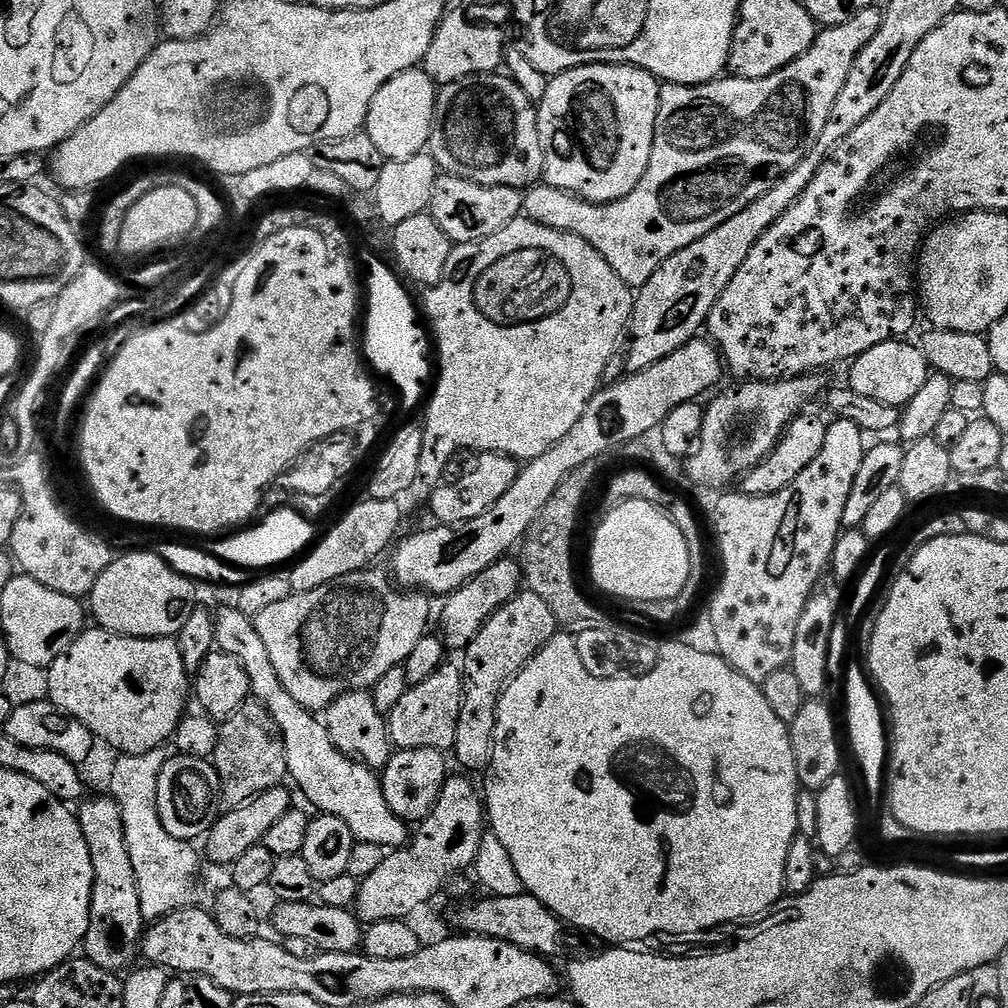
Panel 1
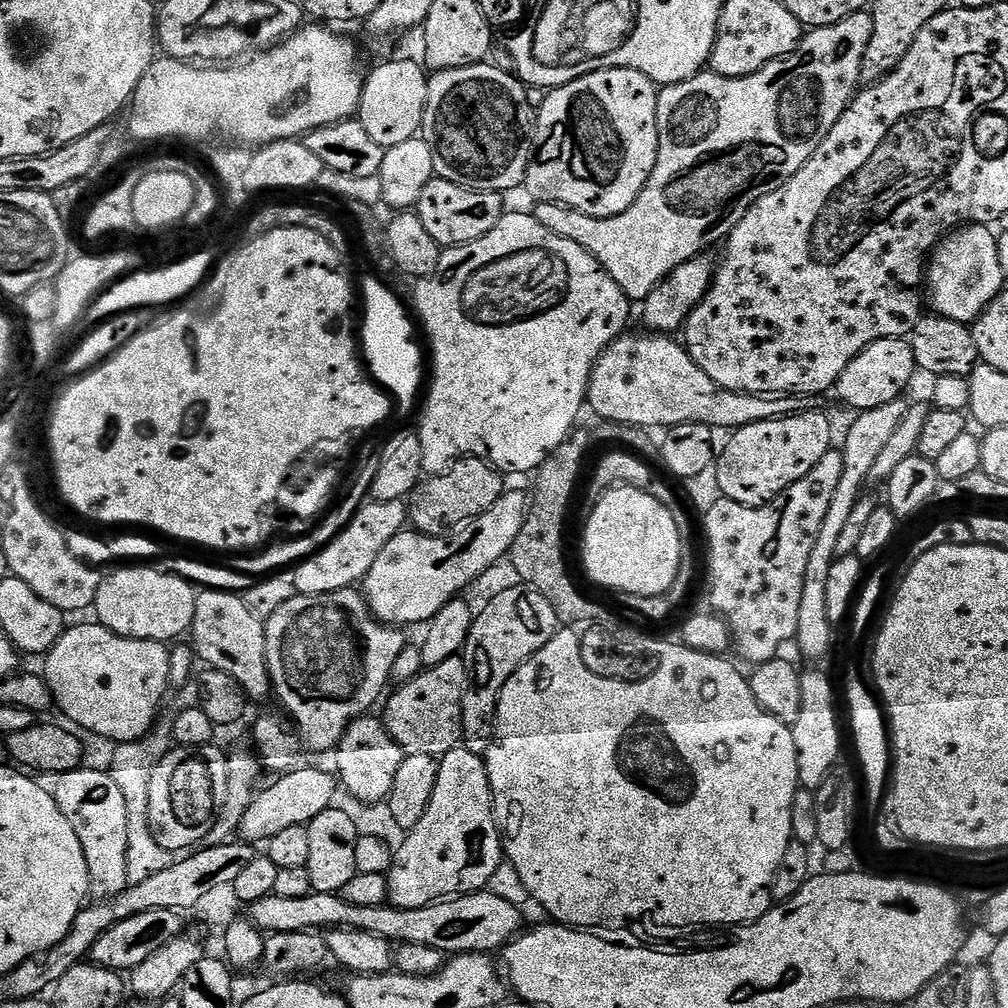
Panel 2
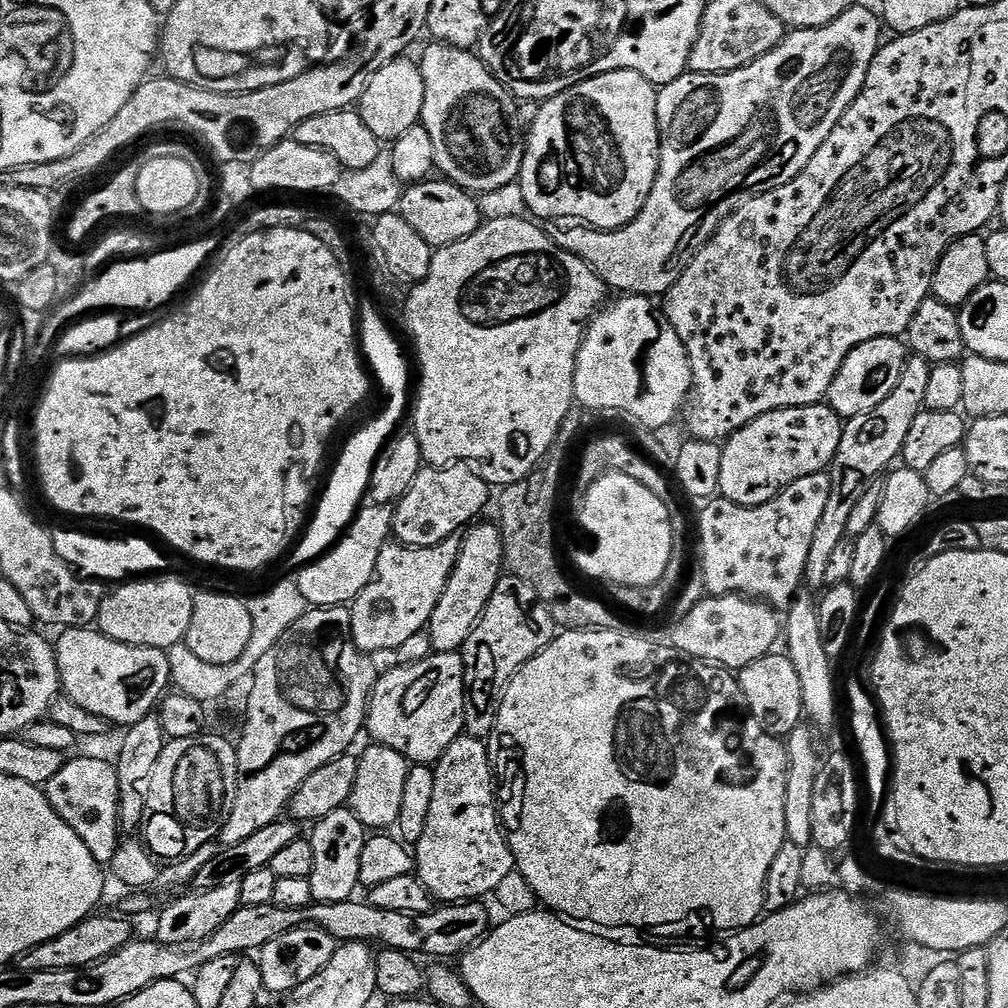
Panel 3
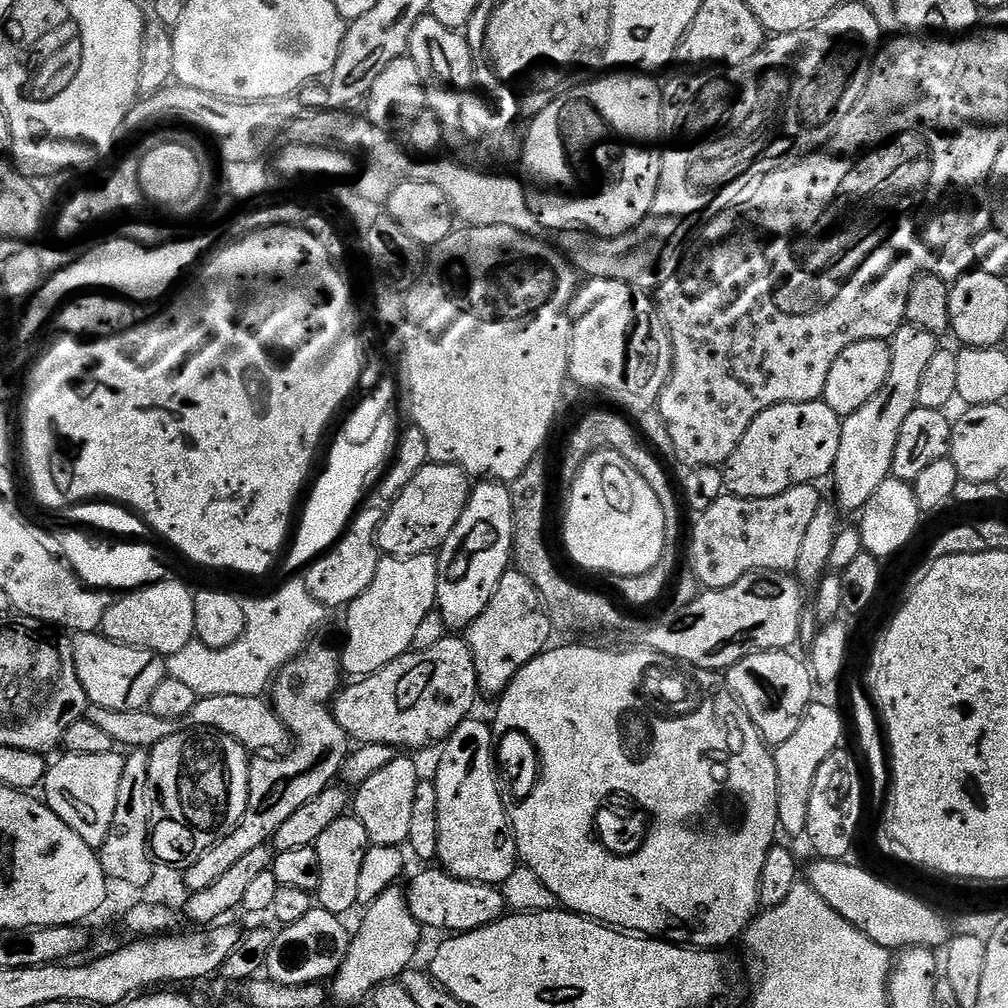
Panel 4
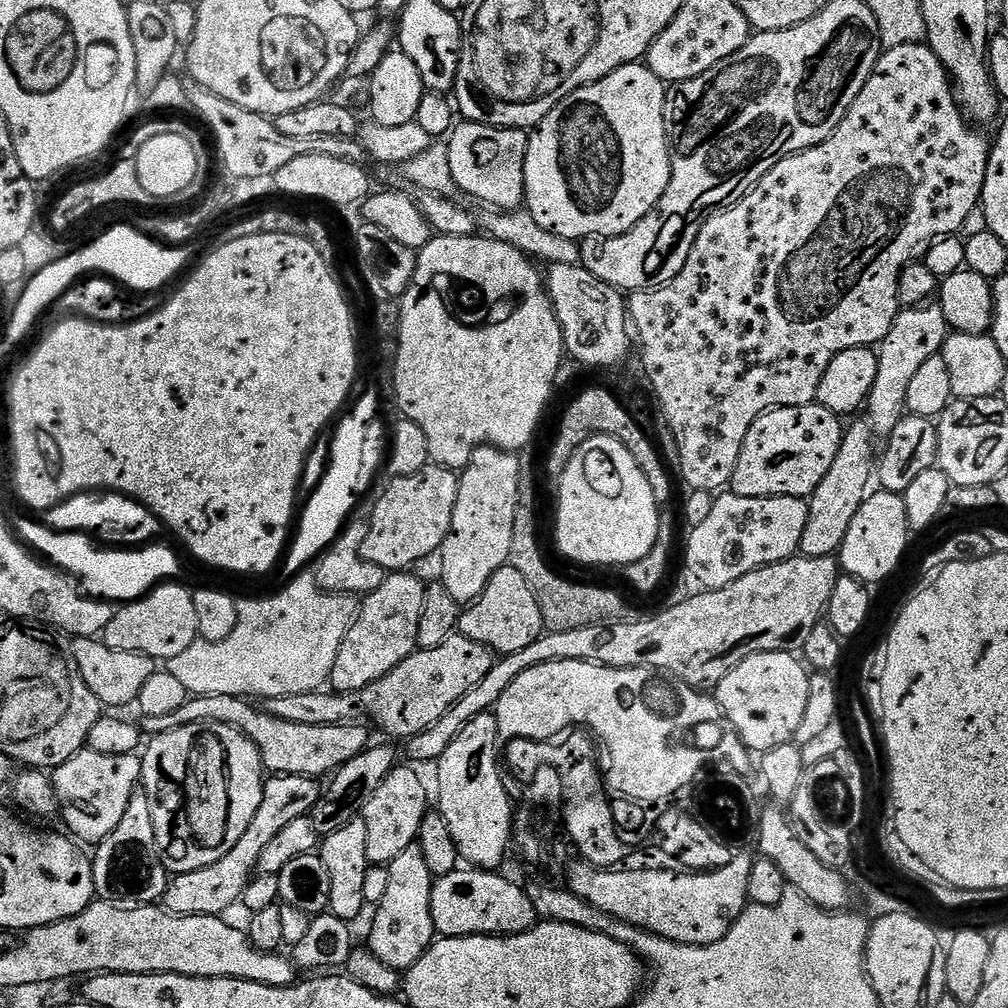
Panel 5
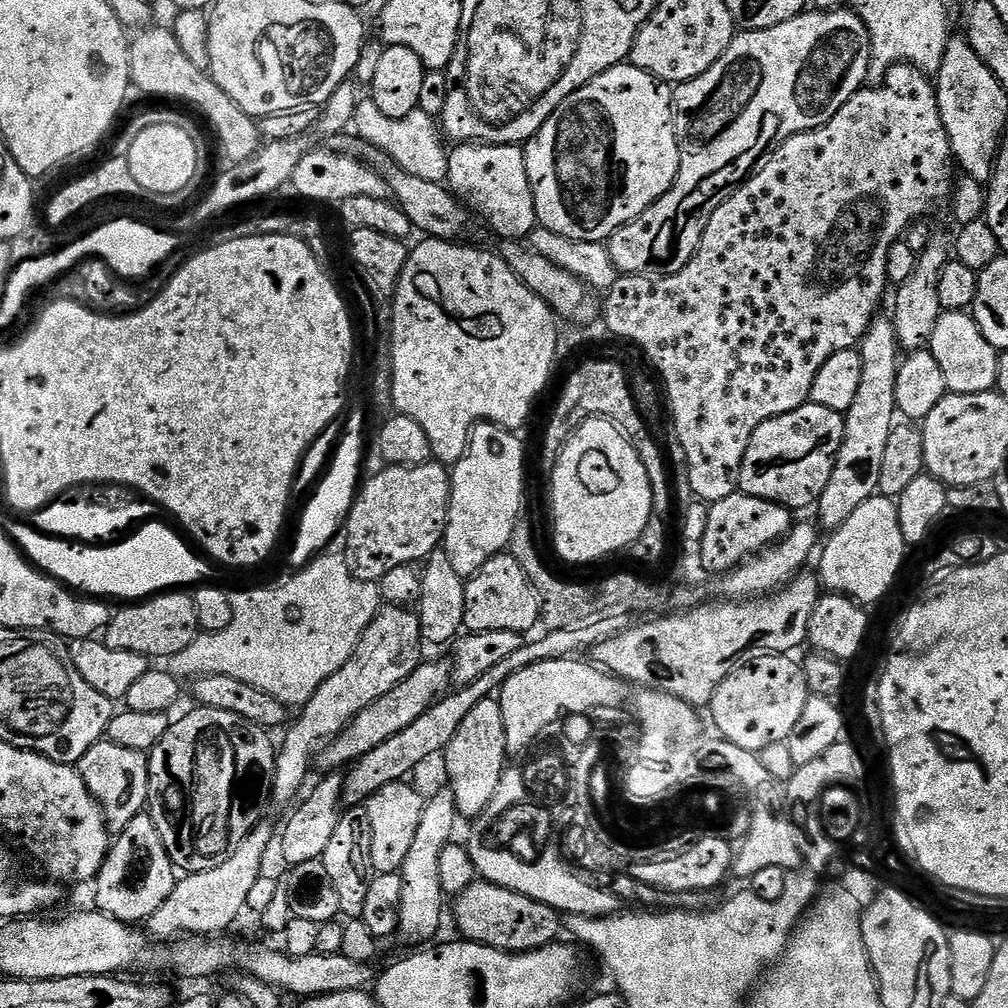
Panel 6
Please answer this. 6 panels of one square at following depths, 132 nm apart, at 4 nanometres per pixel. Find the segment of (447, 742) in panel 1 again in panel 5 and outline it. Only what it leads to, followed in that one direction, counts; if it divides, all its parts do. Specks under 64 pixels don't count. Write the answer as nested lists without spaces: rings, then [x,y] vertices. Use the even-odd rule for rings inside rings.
[[[454,634],[442,642],[442,646],[433,648],[420,648],[413,652],[410,658],[406,658],[390,674],[386,674],[378,682],[366,686],[357,692],[338,692],[335,690],[317,690],[306,694],[286,694],[282,698],[270,698],[264,700],[263,711],[274,714],[274,718],[286,718],[286,722],[302,722],[302,726],[326,726],[327,724],[347,724],[357,719],[356,712],[369,716],[382,731],[388,736],[404,736],[411,738],[420,732],[426,731],[446,710],[453,708],[459,700],[466,698],[486,674],[490,674],[494,663],[494,653],[482,642],[474,642],[470,638]]]

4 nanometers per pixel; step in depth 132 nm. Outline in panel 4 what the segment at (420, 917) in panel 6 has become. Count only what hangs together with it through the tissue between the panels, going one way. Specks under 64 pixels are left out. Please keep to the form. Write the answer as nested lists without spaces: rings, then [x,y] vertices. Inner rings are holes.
[[[393,886],[385,890],[376,901],[363,909],[364,921],[354,932],[344,961],[331,977],[330,996],[340,1004],[360,1004],[371,997],[379,984],[396,980],[413,967],[416,947],[420,944],[422,925],[410,914],[408,893],[403,887]]]

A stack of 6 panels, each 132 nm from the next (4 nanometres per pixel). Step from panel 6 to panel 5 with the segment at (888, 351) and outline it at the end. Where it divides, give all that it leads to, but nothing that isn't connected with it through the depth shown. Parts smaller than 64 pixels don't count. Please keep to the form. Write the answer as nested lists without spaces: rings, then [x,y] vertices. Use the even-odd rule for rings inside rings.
[[[860,418],[844,428],[838,454],[834,457],[826,478],[822,478],[811,496],[807,497],[808,517],[799,555],[836,556],[839,553],[846,538],[846,530],[850,530],[850,522],[854,522],[854,514],[858,514],[862,502],[870,495],[868,483],[871,480],[873,483],[874,480],[874,452],[872,456],[871,442],[873,443],[867,419]]]

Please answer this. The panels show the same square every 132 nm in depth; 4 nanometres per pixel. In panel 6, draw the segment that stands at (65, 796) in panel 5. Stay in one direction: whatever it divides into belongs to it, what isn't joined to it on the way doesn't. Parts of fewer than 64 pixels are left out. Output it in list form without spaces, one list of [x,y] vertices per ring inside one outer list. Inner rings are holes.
[[[105,738],[86,750],[78,771],[104,811],[109,829],[122,830],[135,816],[145,811],[148,802],[148,756],[145,753],[126,750],[126,746],[114,746],[114,742]]]

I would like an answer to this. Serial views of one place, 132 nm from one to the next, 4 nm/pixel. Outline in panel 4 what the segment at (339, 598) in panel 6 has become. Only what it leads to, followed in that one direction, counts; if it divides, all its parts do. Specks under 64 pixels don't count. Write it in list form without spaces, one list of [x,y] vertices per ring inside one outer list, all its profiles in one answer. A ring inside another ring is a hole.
[[[303,580],[281,583],[273,596],[274,599],[265,599],[263,603],[248,600],[243,605],[246,626],[238,642],[225,648],[208,648],[199,642],[182,646],[178,654],[167,657],[167,675],[190,686],[198,698],[214,694],[264,696],[276,673],[304,651],[313,639],[312,631],[323,622],[326,615],[325,607],[307,593]]]

